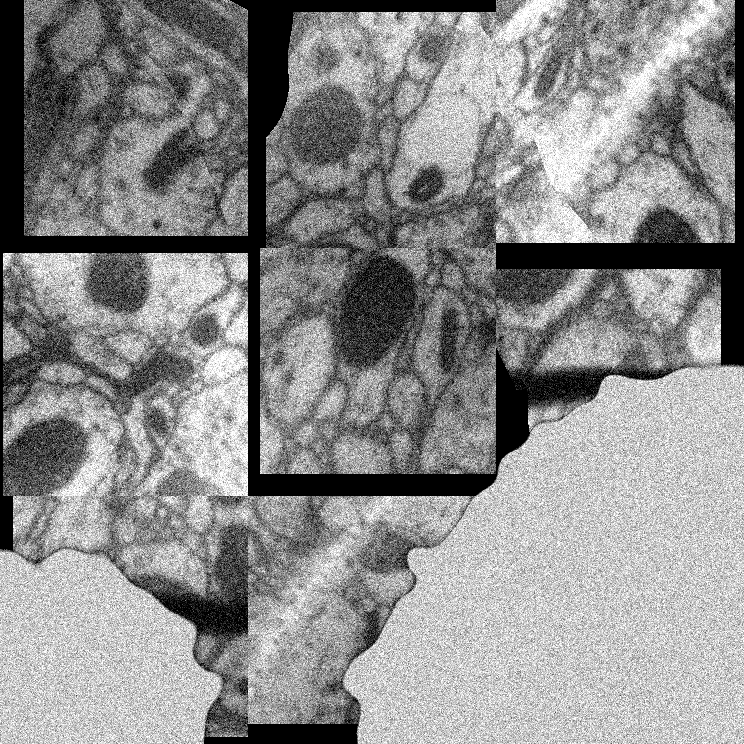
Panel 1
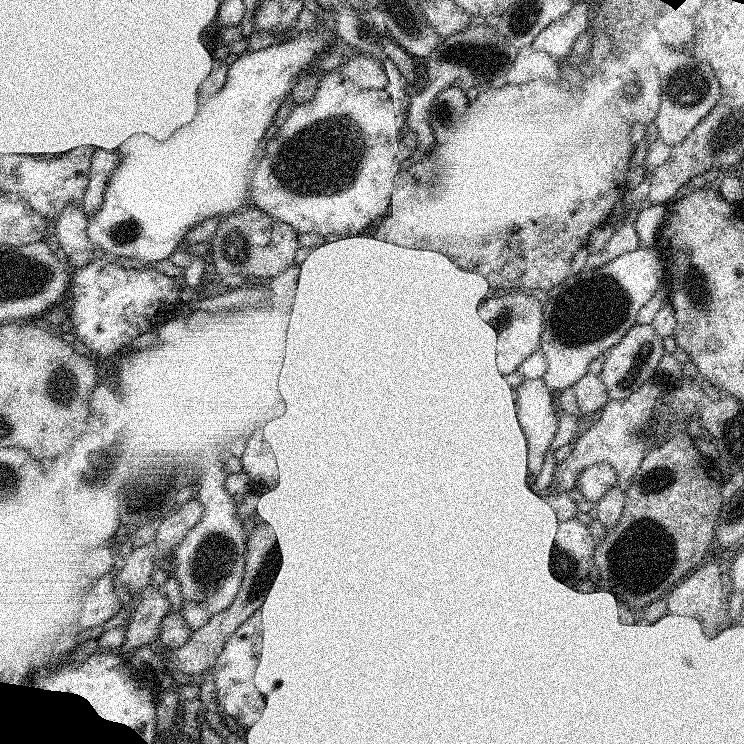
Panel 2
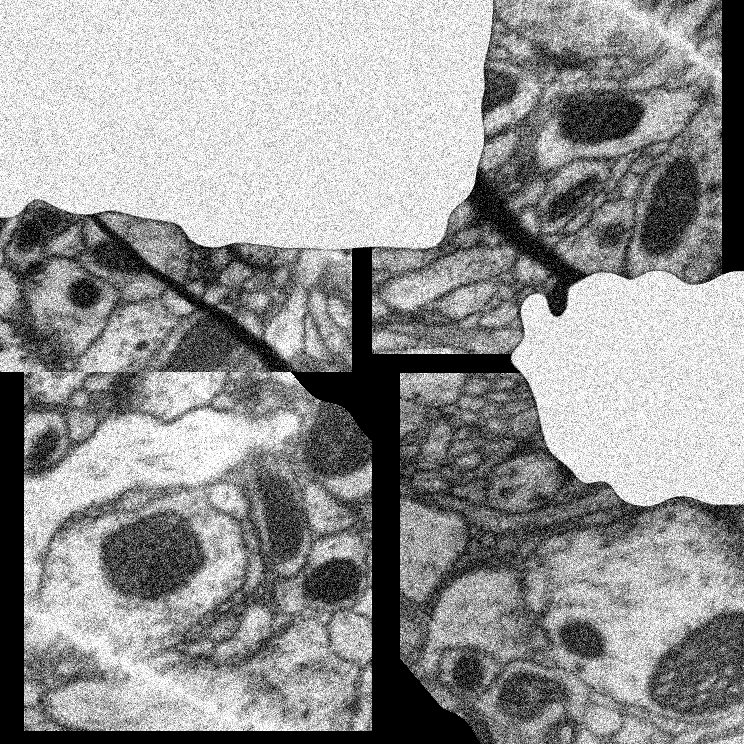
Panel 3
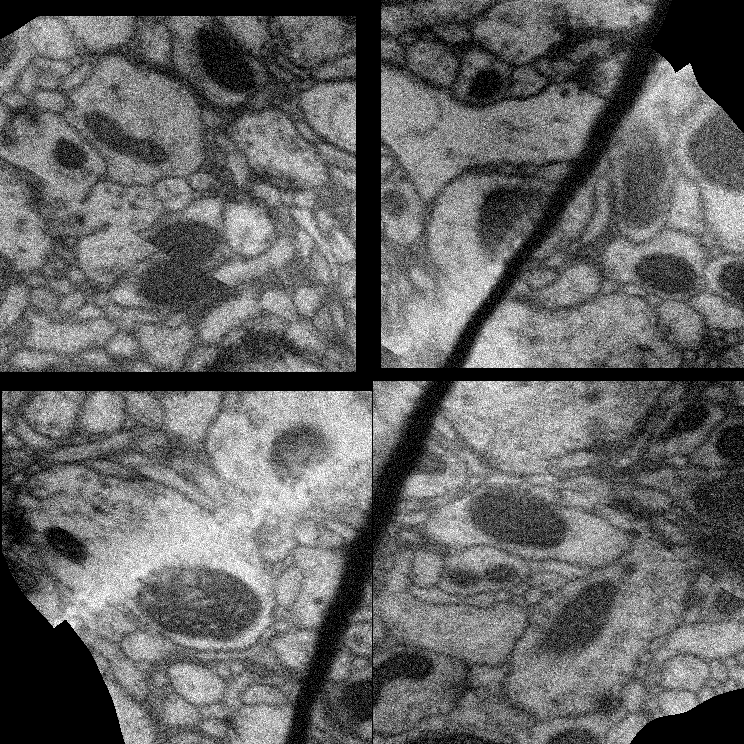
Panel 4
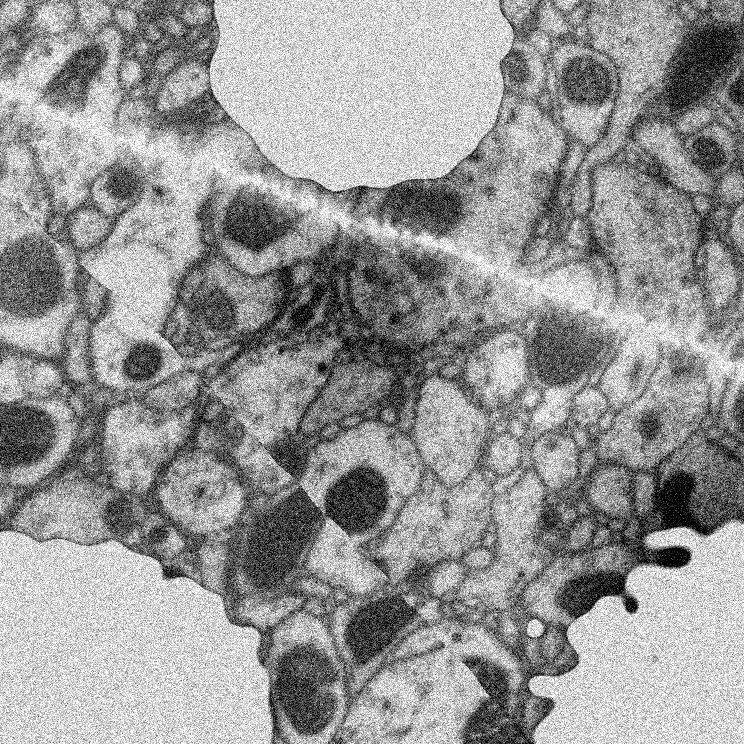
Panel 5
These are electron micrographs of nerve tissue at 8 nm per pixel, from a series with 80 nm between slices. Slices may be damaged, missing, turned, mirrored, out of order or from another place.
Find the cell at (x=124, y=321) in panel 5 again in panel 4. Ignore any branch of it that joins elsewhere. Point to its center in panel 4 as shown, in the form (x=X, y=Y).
(x=434, y=139)

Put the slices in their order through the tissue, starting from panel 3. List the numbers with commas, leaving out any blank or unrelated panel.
3, 4, 2, 1, 5

